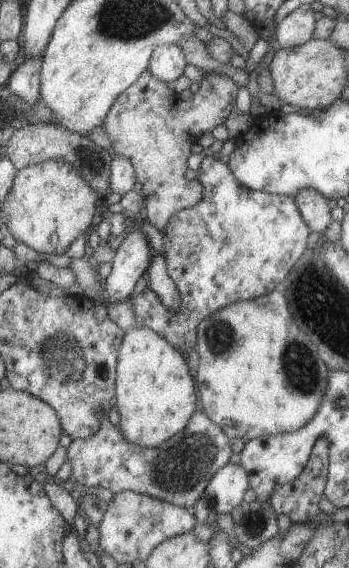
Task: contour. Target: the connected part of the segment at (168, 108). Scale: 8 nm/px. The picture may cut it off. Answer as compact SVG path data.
M146 69L132 85L129 85L116 98L106 117L102 120L112 149L118 156L127 157L132 162L137 180L142 183L141 194L145 203L144 218L154 225L160 233L163 234L166 224L174 212L194 207L194 204L202 199L203 185L198 179L189 181L184 176L189 167L187 161L191 154L190 147L197 143L203 133L212 131L226 121L235 108L238 89L239 85L236 85L227 75L206 72L200 81L197 93L189 101L183 101L179 96L174 97L175 92L167 89L166 82L156 79L150 70Z

